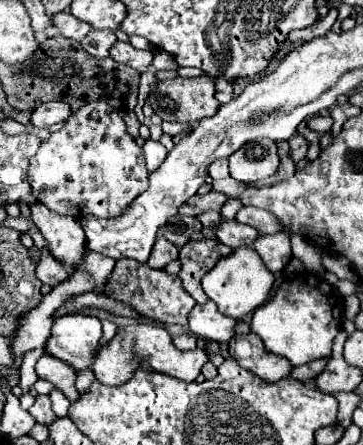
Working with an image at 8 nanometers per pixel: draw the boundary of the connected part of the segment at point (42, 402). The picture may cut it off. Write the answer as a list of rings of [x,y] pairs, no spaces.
[[[37,395],[35,399],[35,405],[29,409],[29,413],[39,421],[39,423],[45,423],[45,425],[51,425],[53,419],[55,419],[55,413],[51,411],[51,401],[49,401],[49,395]]]

